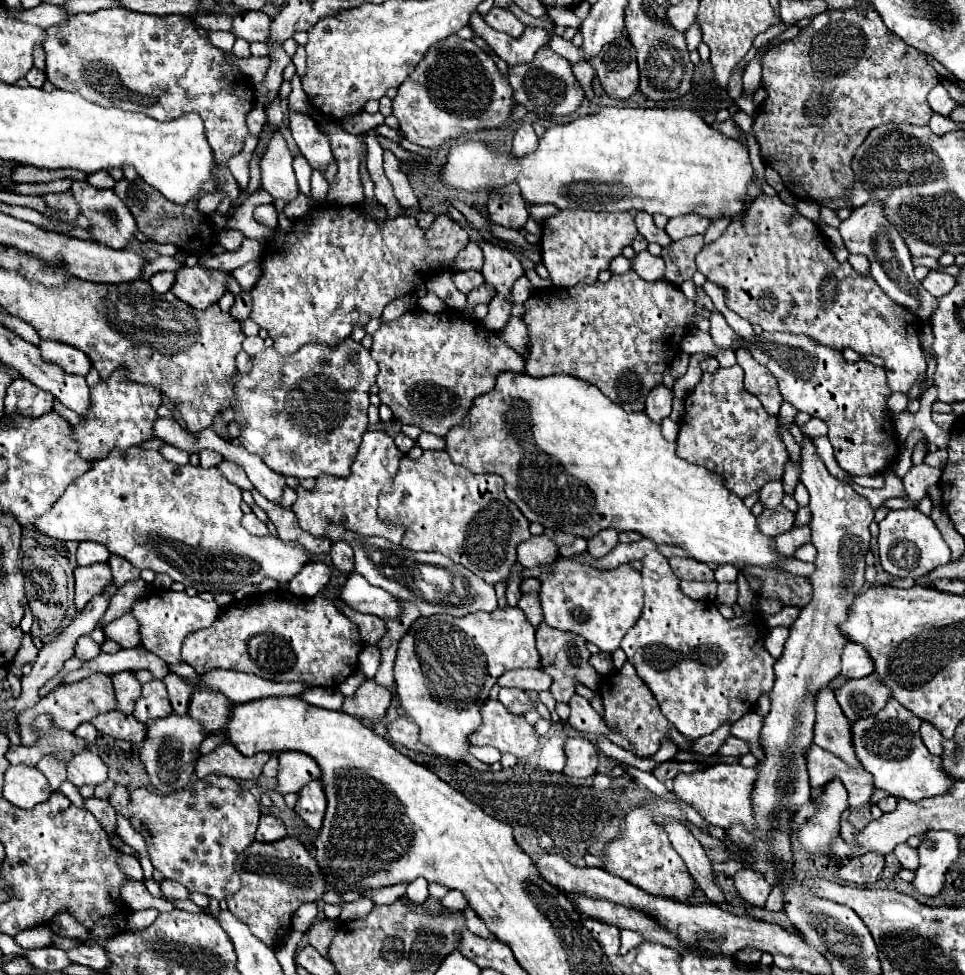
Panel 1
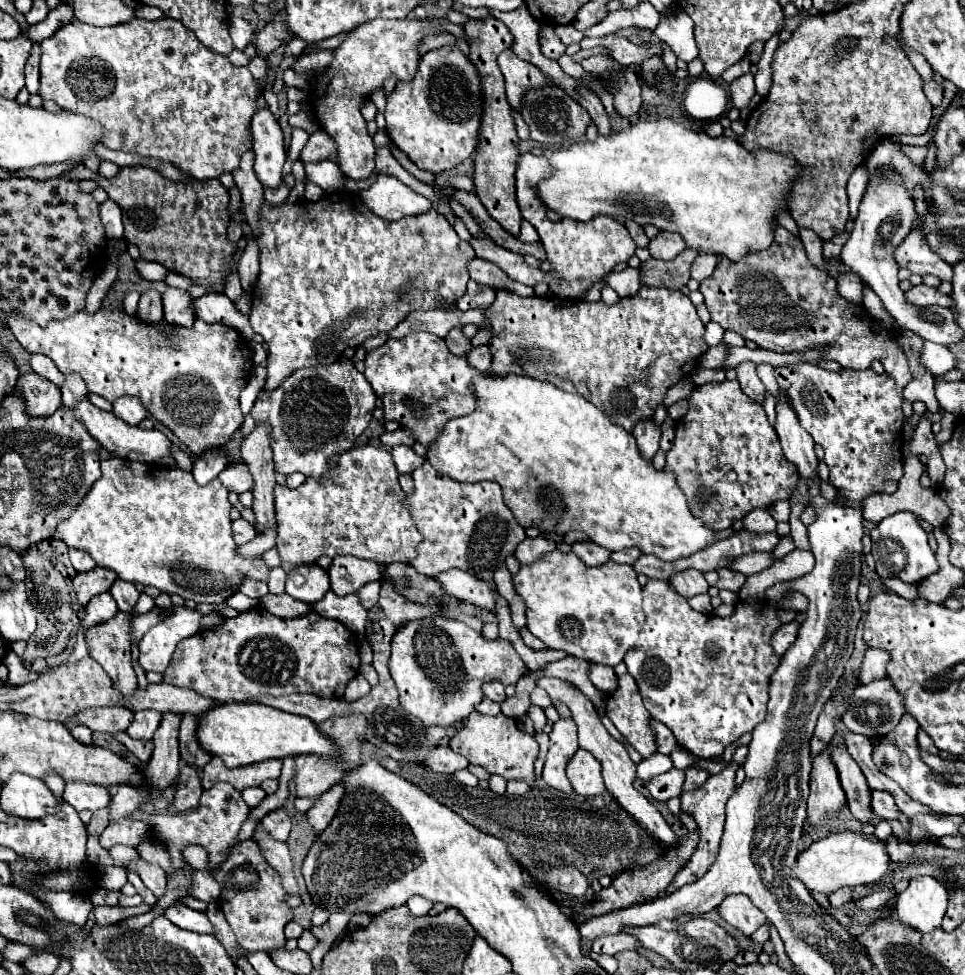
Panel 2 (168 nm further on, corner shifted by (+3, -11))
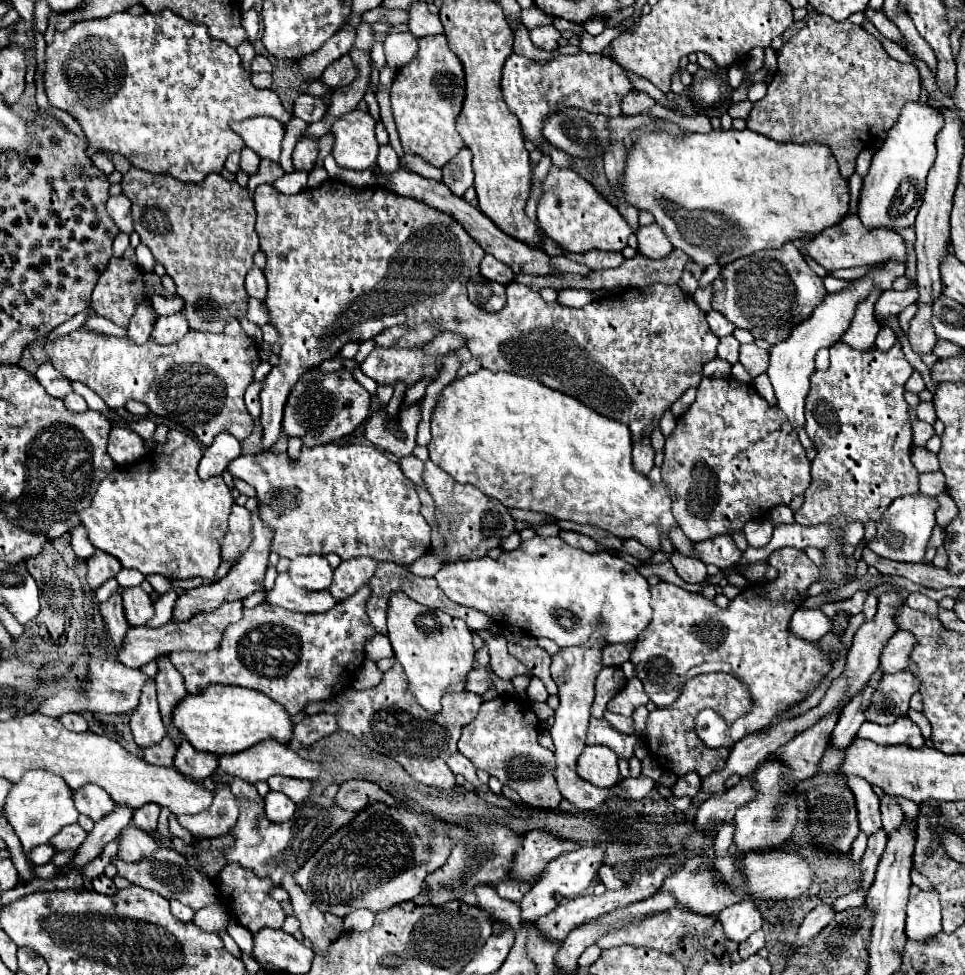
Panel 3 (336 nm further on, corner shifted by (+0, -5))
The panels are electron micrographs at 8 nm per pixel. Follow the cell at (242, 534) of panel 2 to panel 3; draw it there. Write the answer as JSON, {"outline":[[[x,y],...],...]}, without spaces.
{"outline":[[[233,505],[229,515],[229,531],[221,543],[221,561],[235,563],[253,543],[253,527],[251,527],[251,513],[245,507]]]}

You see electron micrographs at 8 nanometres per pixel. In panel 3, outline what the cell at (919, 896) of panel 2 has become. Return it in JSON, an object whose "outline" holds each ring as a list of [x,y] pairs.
{"outline":[[[919,891],[915,899],[907,903],[905,935],[907,939],[927,943],[941,931],[941,903],[937,891]]]}

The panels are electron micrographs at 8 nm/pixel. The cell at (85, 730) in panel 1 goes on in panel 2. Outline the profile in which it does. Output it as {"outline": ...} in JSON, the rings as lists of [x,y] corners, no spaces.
{"outline":[[[74,727],[74,729],[70,729],[70,733],[76,741],[80,741],[84,745],[92,745],[92,731],[88,727]]]}

